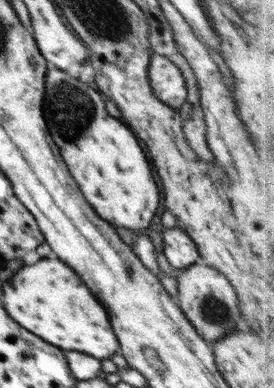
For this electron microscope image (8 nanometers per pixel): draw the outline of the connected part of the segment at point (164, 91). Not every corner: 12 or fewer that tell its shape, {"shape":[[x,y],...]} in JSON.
{"shape":[[152,52],[147,69],[156,98],[174,109],[187,97],[178,66]]}

